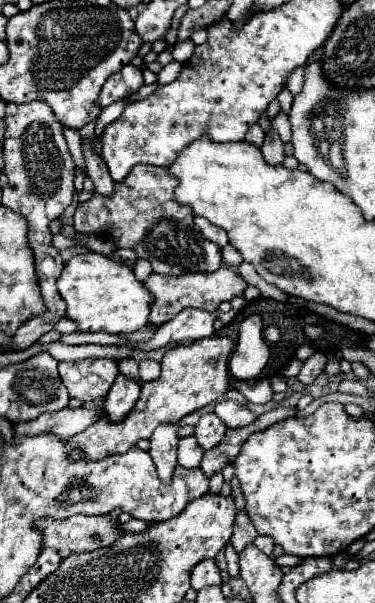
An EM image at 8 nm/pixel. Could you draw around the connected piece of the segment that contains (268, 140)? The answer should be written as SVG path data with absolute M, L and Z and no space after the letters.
M269 130L265 134L265 142L261 146L261 152L263 152L263 158L269 162L269 164L281 164L283 162L283 140L279 138L277 130Z

